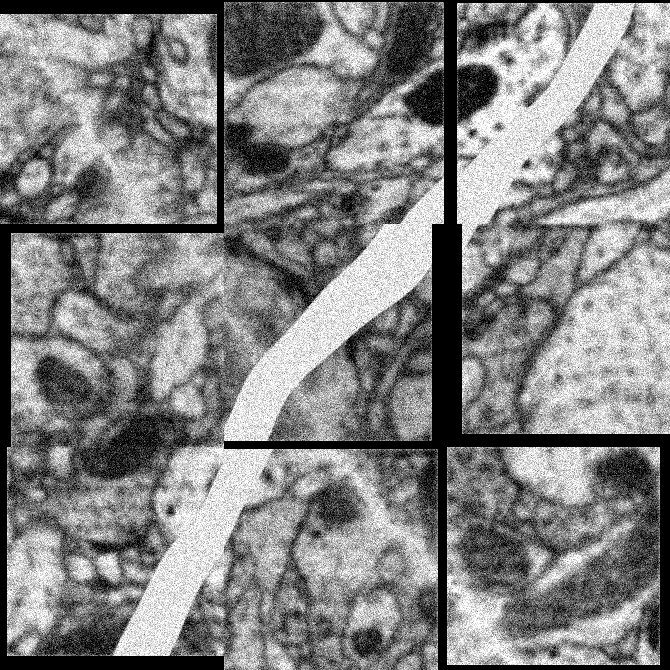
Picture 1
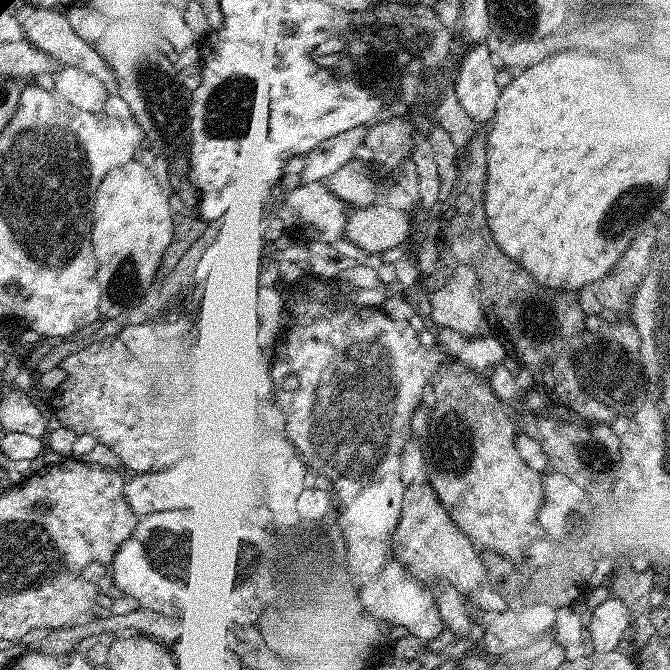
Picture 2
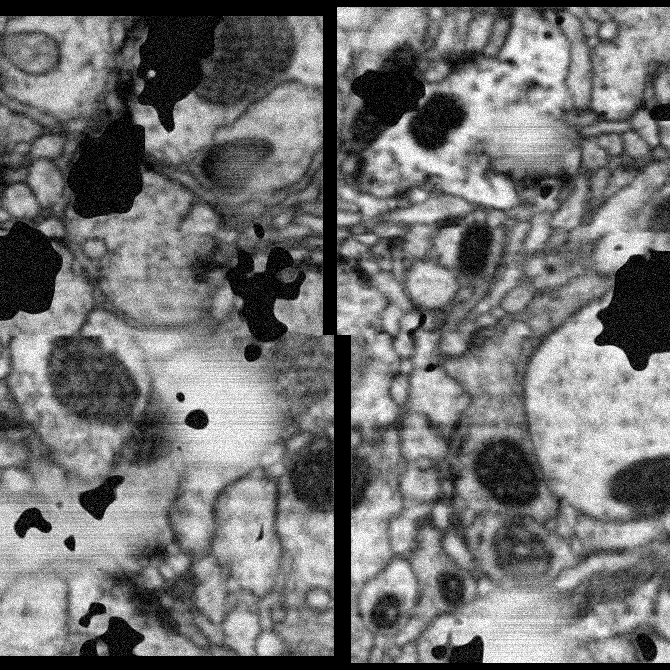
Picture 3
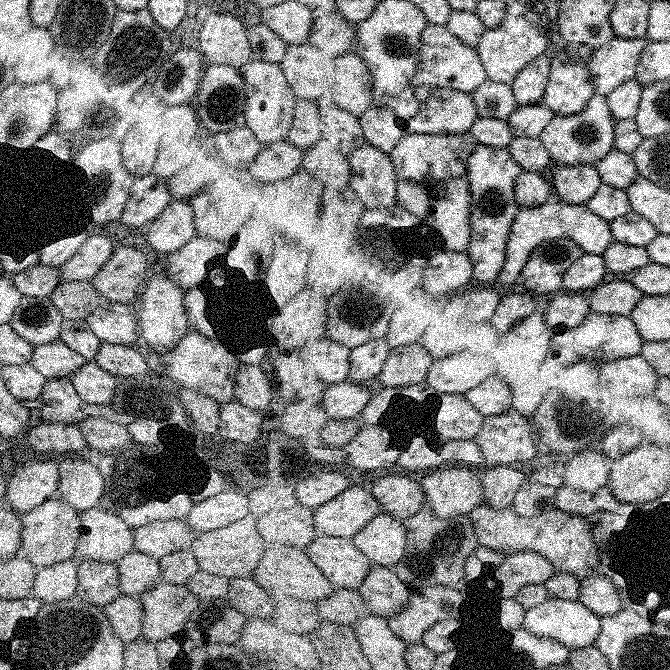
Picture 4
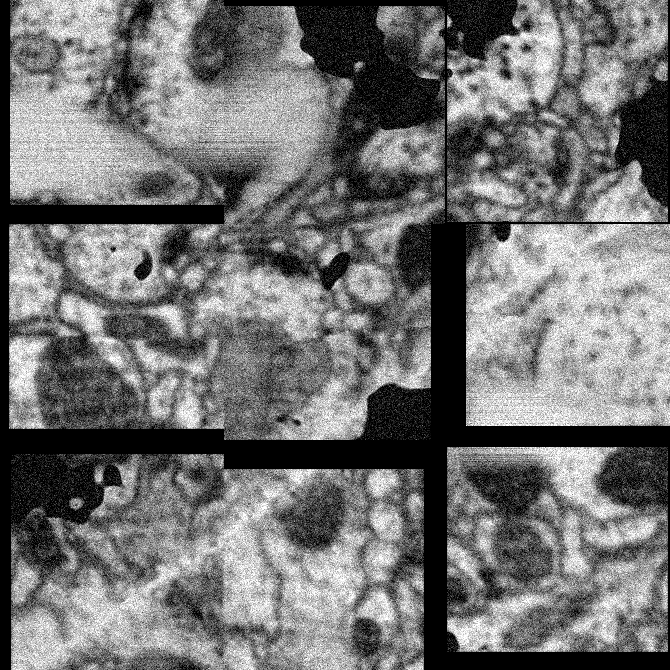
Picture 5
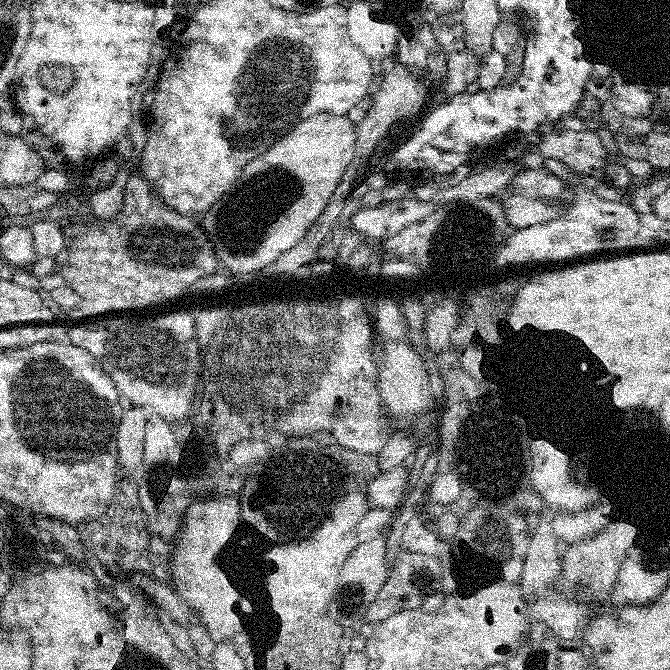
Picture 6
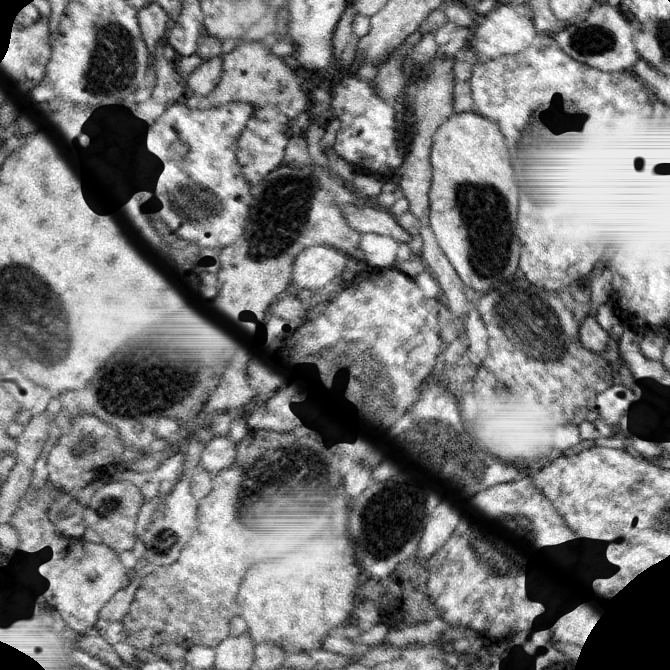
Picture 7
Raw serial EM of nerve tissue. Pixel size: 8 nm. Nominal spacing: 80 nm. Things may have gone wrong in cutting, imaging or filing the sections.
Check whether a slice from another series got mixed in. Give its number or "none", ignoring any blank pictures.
4

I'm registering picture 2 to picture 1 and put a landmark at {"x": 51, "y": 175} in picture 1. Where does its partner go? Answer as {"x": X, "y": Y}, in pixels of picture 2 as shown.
{"x": 25, "y": 431}

